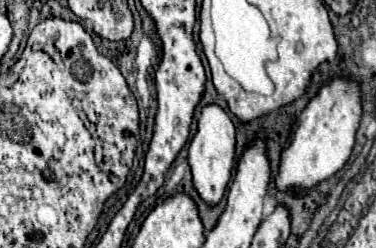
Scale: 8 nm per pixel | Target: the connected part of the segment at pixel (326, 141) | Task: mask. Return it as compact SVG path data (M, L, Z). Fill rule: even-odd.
M336 78L322 86L292 126L292 134L280 156L278 176L274 180L276 188L294 196L308 196L320 182L326 182L342 170L352 154L360 116L360 92L350 78Z

